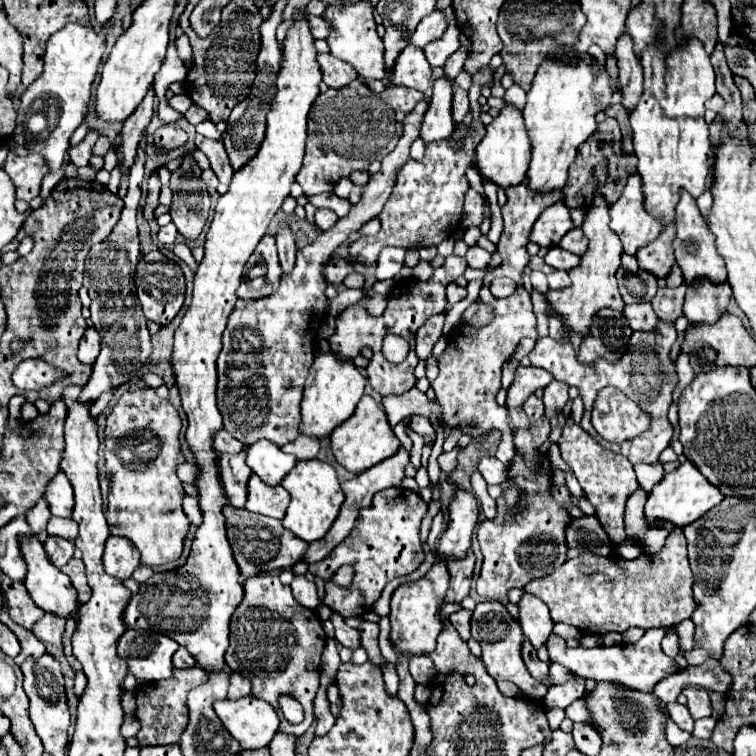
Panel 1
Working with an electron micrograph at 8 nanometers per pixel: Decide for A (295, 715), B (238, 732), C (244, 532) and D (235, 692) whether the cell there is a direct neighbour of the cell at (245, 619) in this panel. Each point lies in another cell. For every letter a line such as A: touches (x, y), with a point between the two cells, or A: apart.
A: touches (282, 711)
B: touches (271, 707)
C: touches (258, 575)
D: touches (244, 676)

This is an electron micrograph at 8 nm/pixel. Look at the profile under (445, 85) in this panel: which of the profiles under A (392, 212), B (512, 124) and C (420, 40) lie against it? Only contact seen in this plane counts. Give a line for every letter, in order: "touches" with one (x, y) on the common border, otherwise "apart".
A: touches (437, 140)
B: apart
C: apart

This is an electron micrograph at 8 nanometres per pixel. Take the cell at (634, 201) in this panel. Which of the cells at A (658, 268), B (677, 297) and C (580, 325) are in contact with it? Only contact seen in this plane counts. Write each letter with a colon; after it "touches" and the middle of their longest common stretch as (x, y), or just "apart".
A: touches (650, 241)
B: apart
C: touches (613, 230)

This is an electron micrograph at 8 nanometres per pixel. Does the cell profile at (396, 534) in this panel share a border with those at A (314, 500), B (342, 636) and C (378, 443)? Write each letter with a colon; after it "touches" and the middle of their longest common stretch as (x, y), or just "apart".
A: apart
B: touches (338, 613)
C: apart

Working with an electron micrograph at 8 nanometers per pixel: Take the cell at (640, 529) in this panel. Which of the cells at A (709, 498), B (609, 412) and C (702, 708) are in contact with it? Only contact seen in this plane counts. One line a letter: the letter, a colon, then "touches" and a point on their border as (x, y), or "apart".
A: touches (644, 511)
B: apart
C: apart

